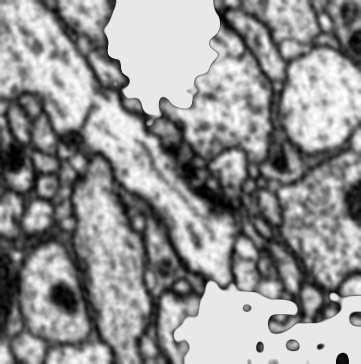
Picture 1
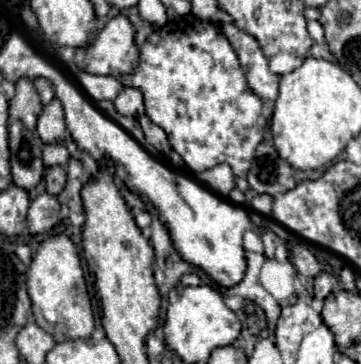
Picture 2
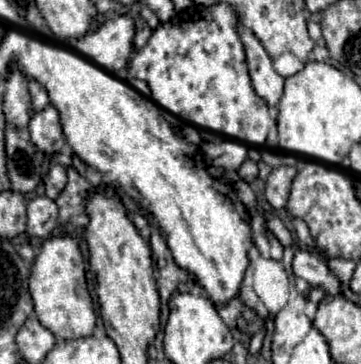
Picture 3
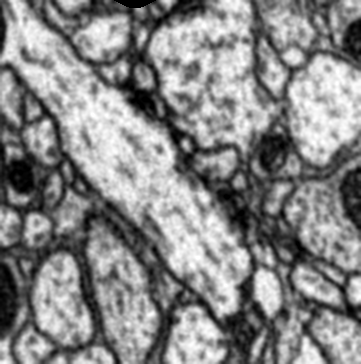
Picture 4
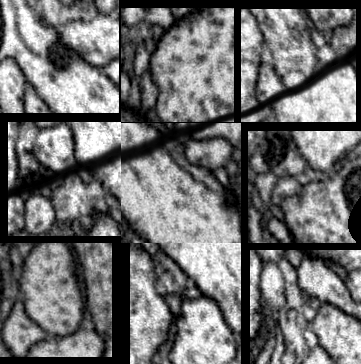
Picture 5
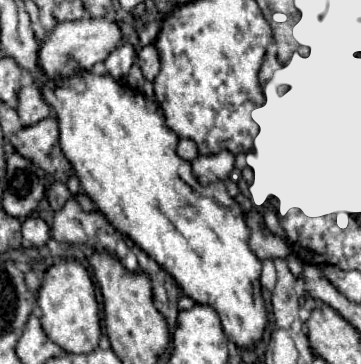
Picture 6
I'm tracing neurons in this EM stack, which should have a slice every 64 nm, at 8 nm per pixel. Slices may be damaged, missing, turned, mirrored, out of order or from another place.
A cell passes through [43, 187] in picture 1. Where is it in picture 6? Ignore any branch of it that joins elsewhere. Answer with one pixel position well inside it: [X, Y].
[58, 194]

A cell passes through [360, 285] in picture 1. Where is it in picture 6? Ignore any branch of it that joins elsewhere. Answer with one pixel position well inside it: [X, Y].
[355, 286]

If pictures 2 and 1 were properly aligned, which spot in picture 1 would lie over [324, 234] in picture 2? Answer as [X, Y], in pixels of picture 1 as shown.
[332, 223]

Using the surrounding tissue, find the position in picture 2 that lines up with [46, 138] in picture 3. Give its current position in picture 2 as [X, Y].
[51, 134]

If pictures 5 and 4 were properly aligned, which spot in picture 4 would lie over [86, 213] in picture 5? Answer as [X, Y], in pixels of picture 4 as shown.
[85, 233]

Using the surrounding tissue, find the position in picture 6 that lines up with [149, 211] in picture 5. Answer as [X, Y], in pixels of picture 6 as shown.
[156, 225]

